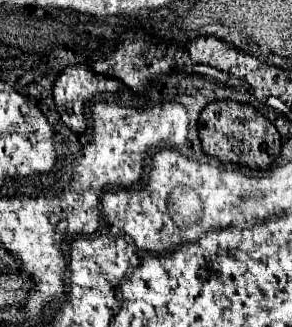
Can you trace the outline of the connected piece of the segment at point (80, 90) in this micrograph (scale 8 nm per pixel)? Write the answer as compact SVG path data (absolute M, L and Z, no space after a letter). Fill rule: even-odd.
M83 65L65 67L53 85L53 99L57 113L69 129L83 131L85 103L101 91L117 91L121 87L123 87L121 81L115 81L107 75L97 75Z

